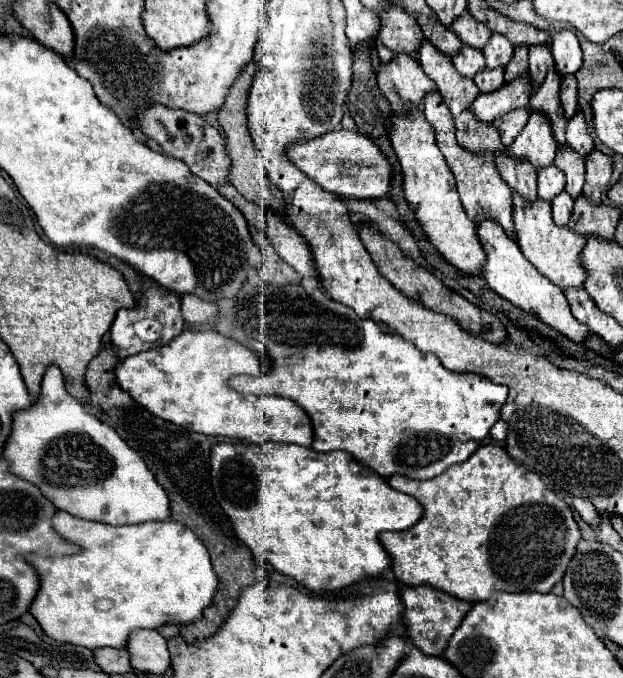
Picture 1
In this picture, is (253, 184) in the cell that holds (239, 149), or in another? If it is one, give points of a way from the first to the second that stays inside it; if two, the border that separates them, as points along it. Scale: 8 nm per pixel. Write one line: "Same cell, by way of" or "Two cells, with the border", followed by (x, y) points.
Same cell, by way of (245, 167)

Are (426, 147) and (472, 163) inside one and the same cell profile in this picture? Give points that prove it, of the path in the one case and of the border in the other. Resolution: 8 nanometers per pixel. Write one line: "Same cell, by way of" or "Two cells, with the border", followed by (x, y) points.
Two cells, with the border (422, 111), (429, 125), (432, 125), (437, 149), (440, 149), (441, 155), (445, 158), (445, 165), (448, 165), (449, 171), (453, 174), (460, 201)

